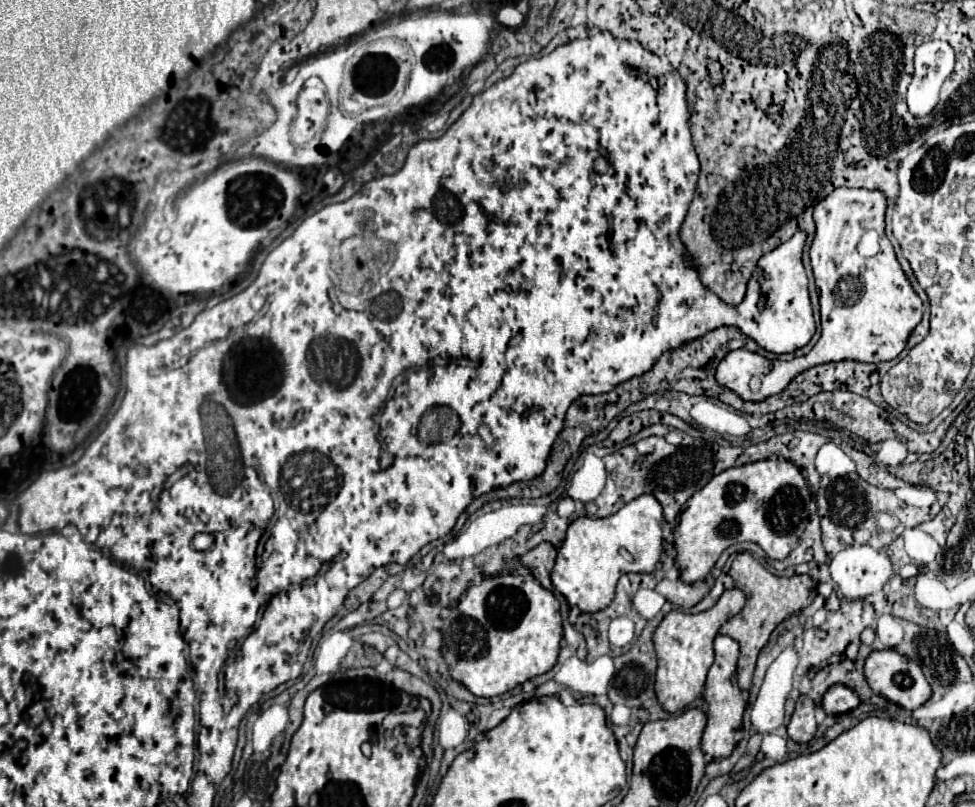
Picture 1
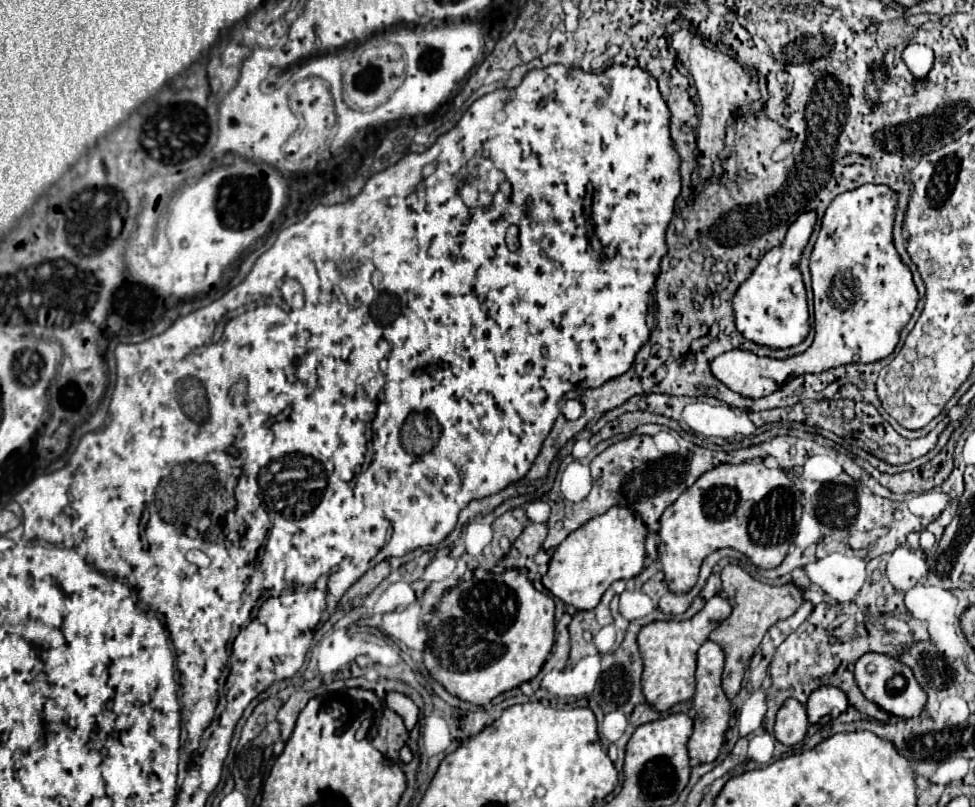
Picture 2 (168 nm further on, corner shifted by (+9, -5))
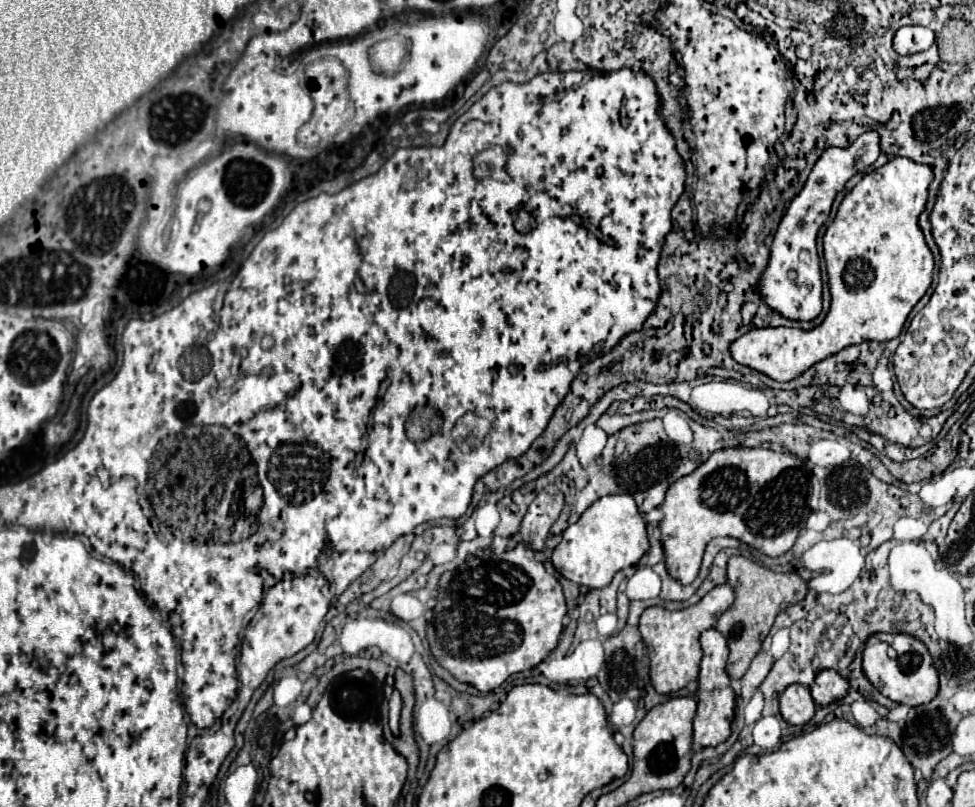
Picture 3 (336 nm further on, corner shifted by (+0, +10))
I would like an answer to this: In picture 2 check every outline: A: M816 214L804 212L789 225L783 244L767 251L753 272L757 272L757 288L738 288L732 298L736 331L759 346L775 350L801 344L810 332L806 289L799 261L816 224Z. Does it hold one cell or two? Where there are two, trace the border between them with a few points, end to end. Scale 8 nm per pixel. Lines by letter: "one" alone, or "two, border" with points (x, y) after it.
A: one

